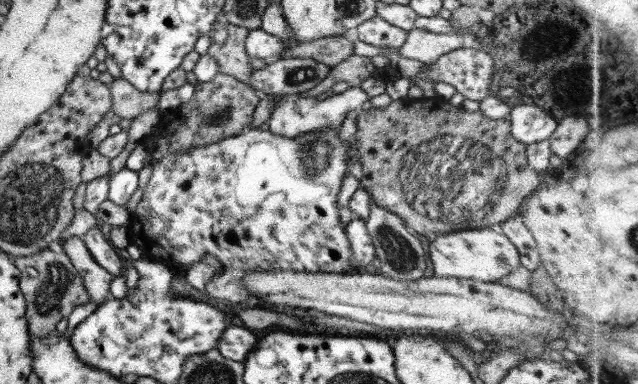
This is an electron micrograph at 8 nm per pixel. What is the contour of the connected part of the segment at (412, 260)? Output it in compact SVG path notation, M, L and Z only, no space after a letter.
M373 200L370 203L370 214L365 220L366 230L372 237L375 251L380 259L380 275L394 280L418 280L426 272L426 252L418 238L408 232L404 221L393 212L380 208Z

